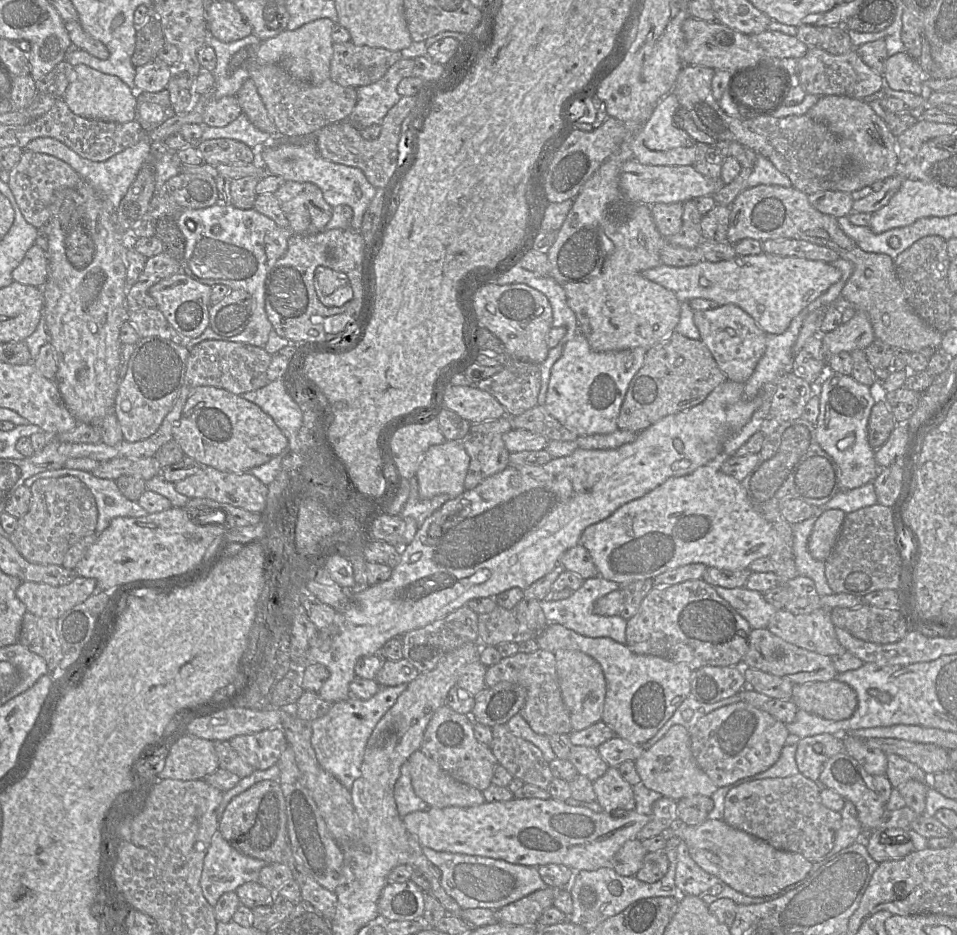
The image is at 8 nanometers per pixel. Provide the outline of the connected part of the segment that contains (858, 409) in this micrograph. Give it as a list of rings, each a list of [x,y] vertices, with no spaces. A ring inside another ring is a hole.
[[[827,372],[817,385],[820,413],[816,423],[816,439],[840,469],[840,490],[851,490],[873,482],[879,473],[875,450],[868,441],[871,409],[881,395],[874,386],[857,382],[851,375]]]

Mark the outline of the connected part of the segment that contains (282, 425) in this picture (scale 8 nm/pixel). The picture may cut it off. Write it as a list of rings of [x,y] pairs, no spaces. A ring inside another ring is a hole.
[[[277,379],[258,390],[240,396],[256,404],[269,415],[287,437],[289,451],[299,454],[298,433],[303,422],[303,413],[290,395],[286,381],[290,382],[292,389],[293,380]]]

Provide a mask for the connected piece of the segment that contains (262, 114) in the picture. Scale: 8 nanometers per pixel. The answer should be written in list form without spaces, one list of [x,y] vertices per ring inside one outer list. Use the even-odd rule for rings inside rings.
[[[247,79],[237,95],[238,103],[249,121],[260,131],[277,136],[278,131],[256,89],[254,82]]]

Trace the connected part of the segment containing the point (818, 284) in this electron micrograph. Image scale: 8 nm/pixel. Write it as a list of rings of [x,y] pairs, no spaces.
[[[736,256],[717,263],[703,260],[687,267],[661,264],[642,272],[648,280],[675,293],[681,302],[695,298],[713,300],[720,306],[734,304],[748,313],[766,334],[782,334],[811,302],[841,279],[841,271],[829,263],[795,256]]]

